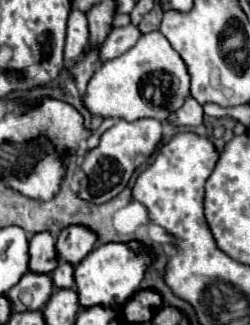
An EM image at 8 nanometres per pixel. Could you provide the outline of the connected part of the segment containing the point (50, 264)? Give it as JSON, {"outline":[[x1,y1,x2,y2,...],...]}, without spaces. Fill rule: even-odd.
{"outline":[[49,231,35,233,35,237,29,243,29,269,37,273,51,273,59,265,59,255,55,249,55,237,49,235]]}

